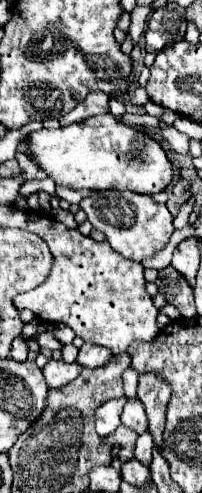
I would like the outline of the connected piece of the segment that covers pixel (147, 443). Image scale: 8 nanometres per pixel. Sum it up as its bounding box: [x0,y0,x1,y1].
[134,432,154,466]

